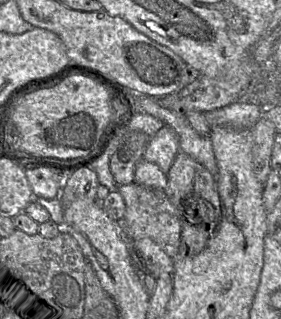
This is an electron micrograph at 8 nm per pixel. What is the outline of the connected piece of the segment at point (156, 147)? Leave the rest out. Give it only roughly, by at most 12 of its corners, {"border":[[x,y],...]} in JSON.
{"border":[[163,126],[149,141],[143,159],[166,175],[180,147]]}

